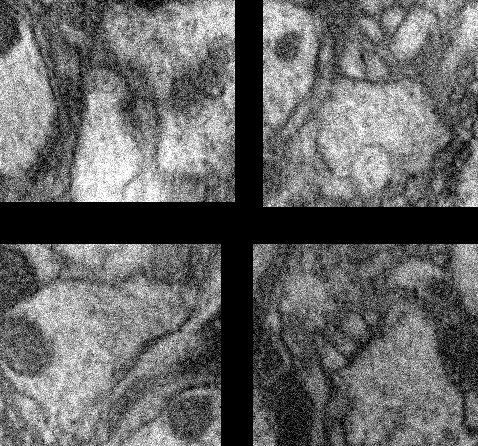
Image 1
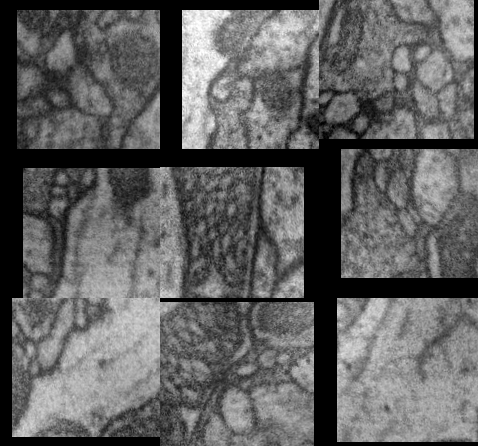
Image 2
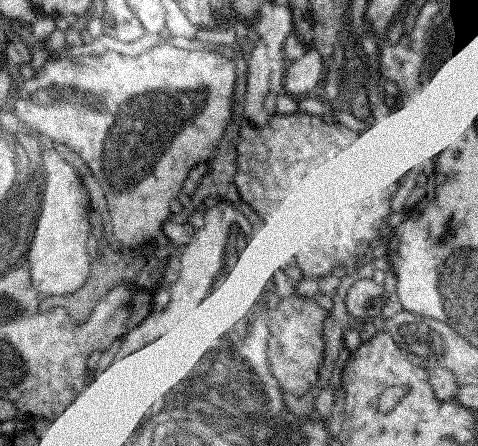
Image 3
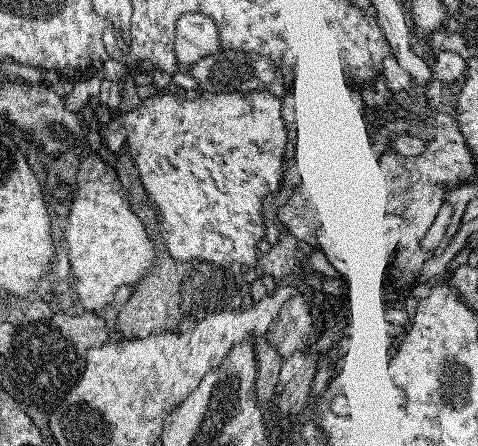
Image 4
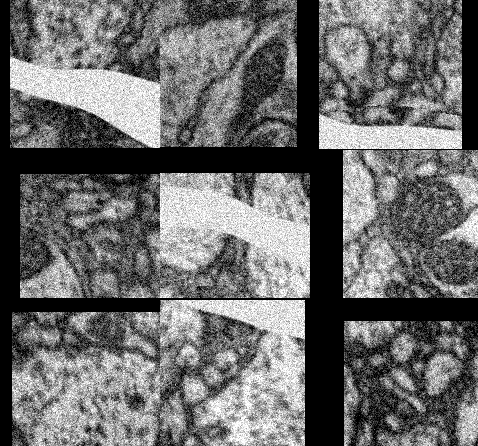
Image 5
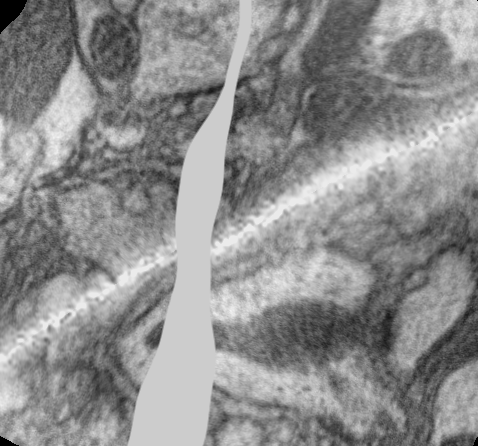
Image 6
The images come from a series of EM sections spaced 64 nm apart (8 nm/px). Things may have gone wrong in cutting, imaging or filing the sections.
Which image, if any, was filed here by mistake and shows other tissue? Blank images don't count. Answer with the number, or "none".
2

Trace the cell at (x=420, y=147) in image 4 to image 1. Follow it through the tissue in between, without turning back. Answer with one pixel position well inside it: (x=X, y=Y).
(x=354, y=68)

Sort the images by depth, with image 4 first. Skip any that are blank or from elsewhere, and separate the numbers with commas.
4, 5, 1, 6, 3

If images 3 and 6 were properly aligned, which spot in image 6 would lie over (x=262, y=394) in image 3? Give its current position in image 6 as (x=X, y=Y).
(x=311, y=102)

